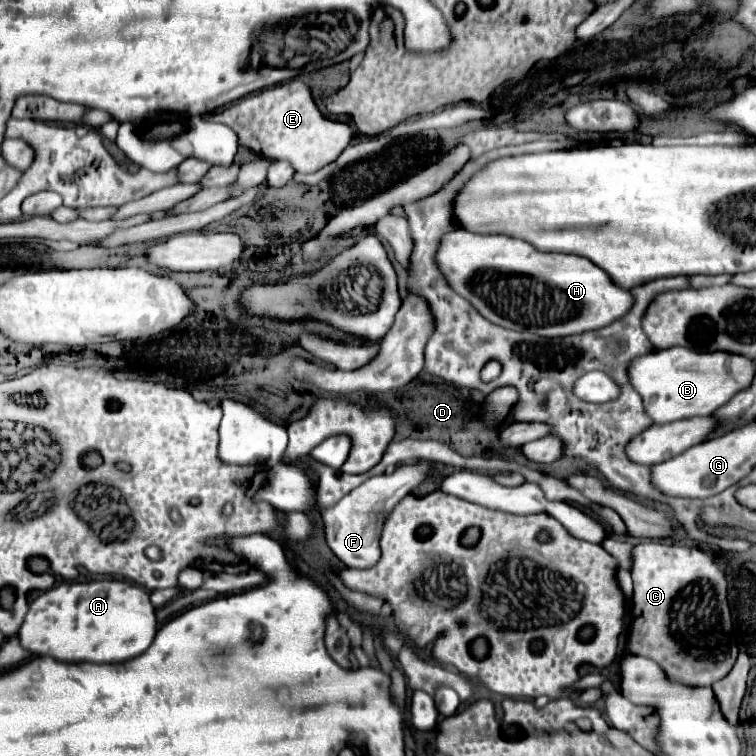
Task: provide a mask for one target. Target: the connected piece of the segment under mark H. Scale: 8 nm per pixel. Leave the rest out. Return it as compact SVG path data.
M455 230L447 234L437 254L439 268L447 274L451 288L467 298L487 320L505 326L509 330L531 332L537 336L571 336L589 330L599 330L611 322L623 318L635 298L631 290L617 286L607 272L595 266L589 258L575 254L541 252L525 240L511 238L505 234L475 234L469 230Z

